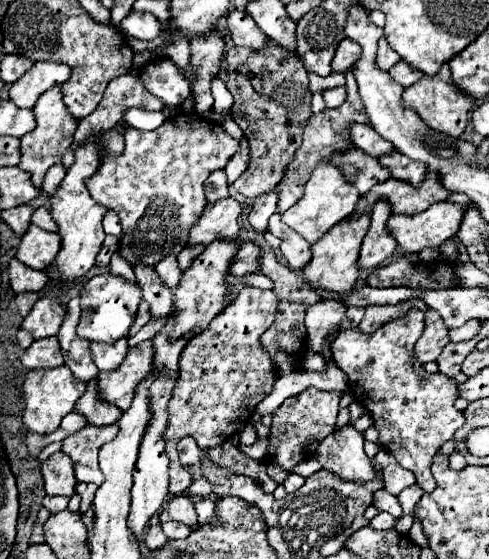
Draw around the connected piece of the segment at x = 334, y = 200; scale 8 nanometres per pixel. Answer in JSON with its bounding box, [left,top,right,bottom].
[283,162,361,244]

